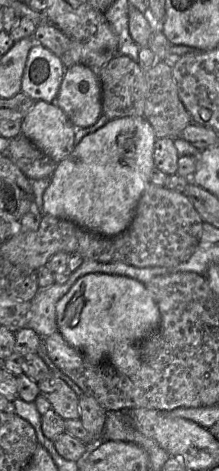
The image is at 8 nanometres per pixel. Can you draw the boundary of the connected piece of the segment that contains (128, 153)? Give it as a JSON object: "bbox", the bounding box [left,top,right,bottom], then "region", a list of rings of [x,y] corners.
{"bbox":[42,116,155,236],"region":[[[129,116],[109,120],[104,126],[83,137],[66,158],[57,163],[49,186],[43,194],[42,212],[70,220],[80,227],[103,236],[115,236],[131,224],[136,207],[146,187],[154,163],[155,132],[144,116]]]}

